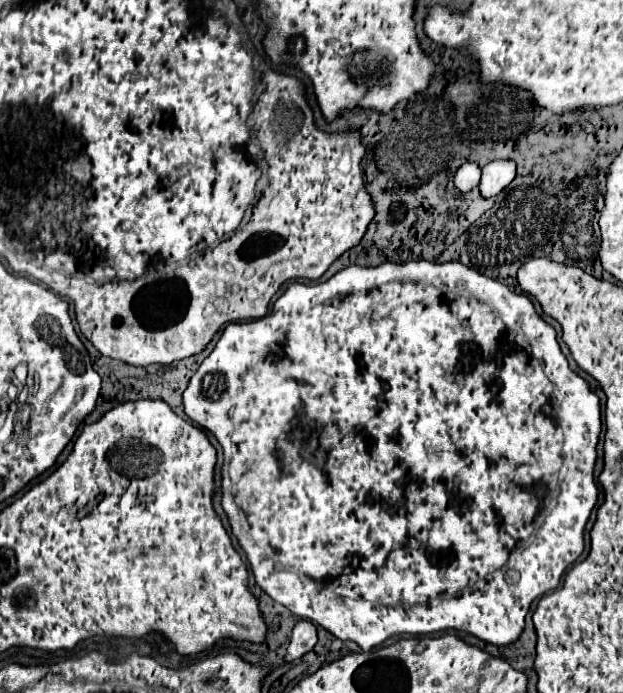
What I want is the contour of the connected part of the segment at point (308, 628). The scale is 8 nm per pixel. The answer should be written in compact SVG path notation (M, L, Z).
M299 620L291 632L289 638L289 646L287 646L287 660L295 660L301 658L303 654L307 654L309 650L313 650L313 646L317 644L317 630L311 622L307 620Z

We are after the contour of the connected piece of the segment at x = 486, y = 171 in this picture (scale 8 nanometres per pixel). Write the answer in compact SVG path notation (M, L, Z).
M513 160L489 162L487 166L483 166L483 176L481 176L479 190L485 198L495 196L495 194L503 192L515 176L517 176L517 164L513 164Z

